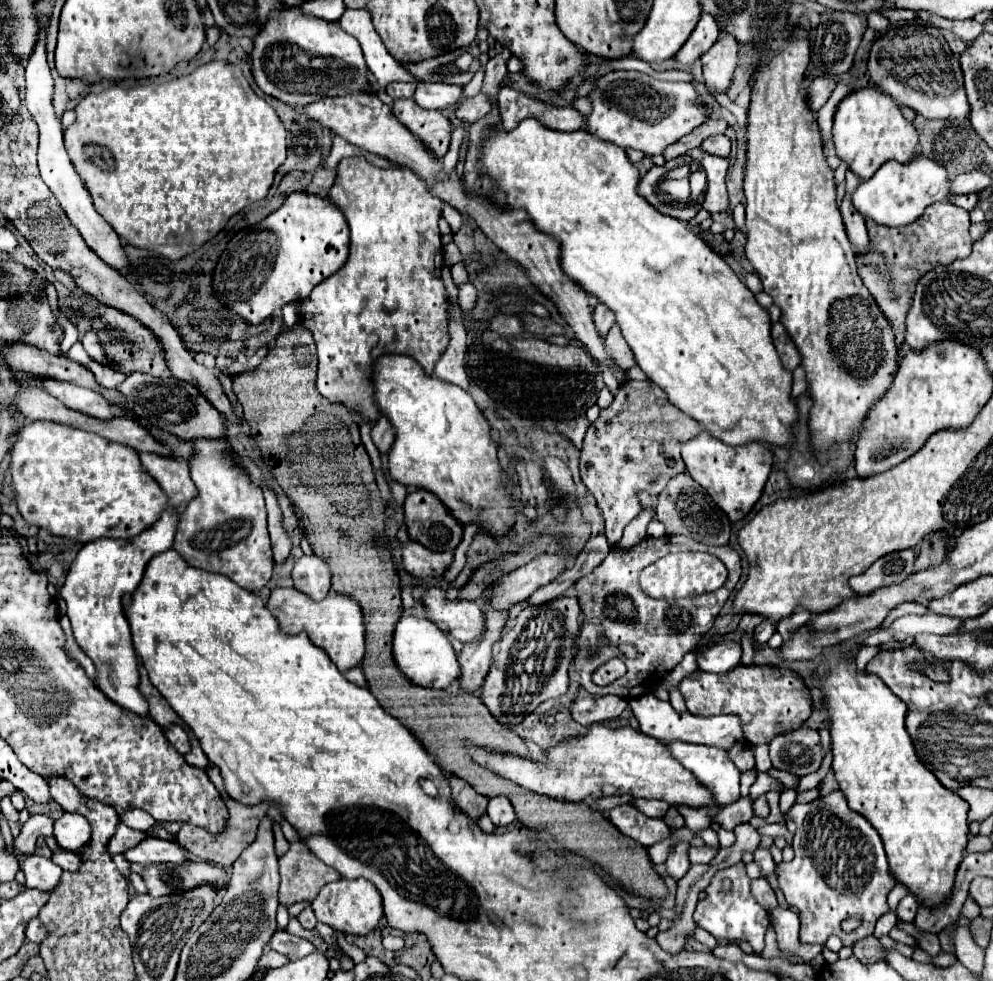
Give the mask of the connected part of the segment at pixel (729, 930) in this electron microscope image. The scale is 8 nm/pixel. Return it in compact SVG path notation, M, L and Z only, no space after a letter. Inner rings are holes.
M739 862L735 866L719 870L705 892L707 892L707 898L697 904L693 914L697 926L711 932L717 940L727 938L731 942L741 942L759 954L765 948L765 932L771 922L769 922L769 912L761 904L757 904L757 900L751 894L751 880L745 872L745 864ZM727 878L731 880L729 894L721 888L721 880L727 880Z

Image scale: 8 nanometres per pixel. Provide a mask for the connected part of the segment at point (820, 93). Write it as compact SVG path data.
M829 76L823 78L815 78L809 86L809 106L817 112L831 96L831 92L835 90L835 80Z

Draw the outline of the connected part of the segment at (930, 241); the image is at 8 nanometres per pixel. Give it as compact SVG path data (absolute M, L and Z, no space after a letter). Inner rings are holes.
M949 202L929 206L919 220L909 224L909 228L885 228L873 220L867 220L871 246L865 254L857 254L859 276L889 324L893 324L897 350L901 350L905 340L905 312L909 312L909 300L913 298L917 280L939 264L951 264L957 258L969 256L973 244L969 226L969 212ZM865 266L873 266L873 270L861 270Z

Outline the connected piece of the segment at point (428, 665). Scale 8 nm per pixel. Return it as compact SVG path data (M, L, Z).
M403 616L397 622L393 632L393 660L397 660L397 668L401 668L401 674L407 680L413 680L413 684L421 684L423 688L445 690L455 684L459 676L459 662L451 642L447 640L445 632L425 618Z

